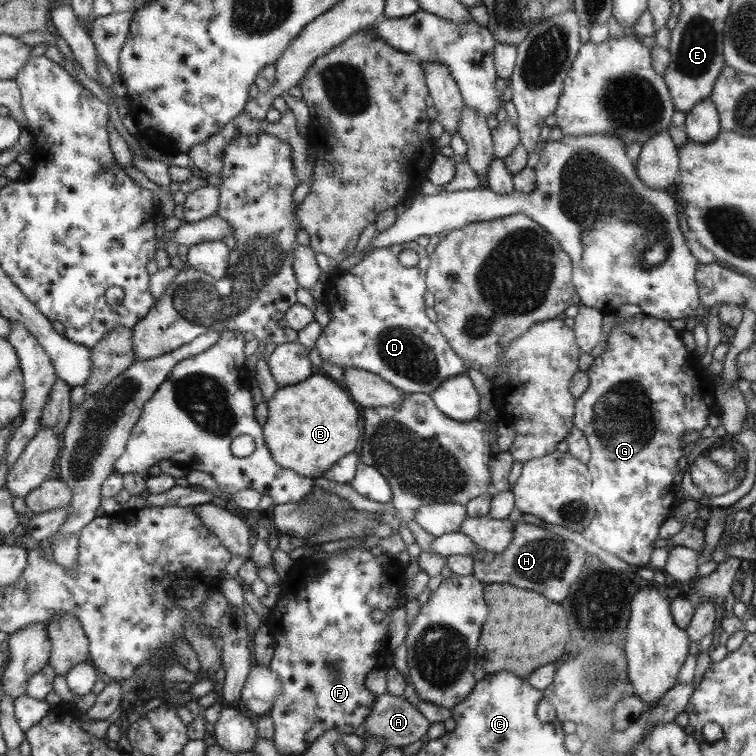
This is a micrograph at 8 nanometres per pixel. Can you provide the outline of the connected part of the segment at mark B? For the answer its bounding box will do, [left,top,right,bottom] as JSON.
[263,372,359,479]

